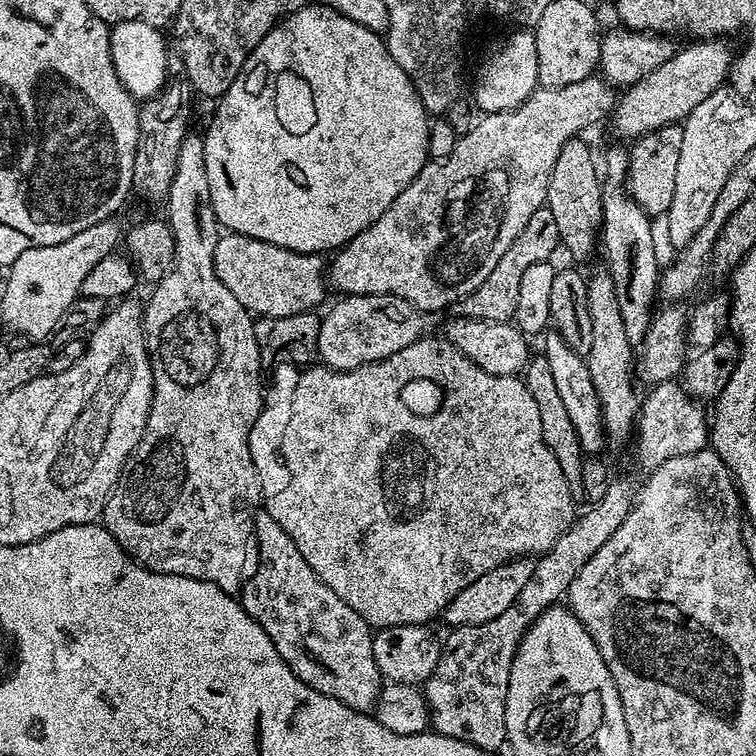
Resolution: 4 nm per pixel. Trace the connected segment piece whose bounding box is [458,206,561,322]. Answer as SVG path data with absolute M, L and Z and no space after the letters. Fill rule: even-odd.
M548 207L534 210L530 214L530 222L514 238L510 250L498 258L498 266L490 270L490 275L486 277L486 282L478 286L478 290L471 292L465 300L461 300L458 305L458 312L461 316L469 316L471 320L502 320L511 321L516 314L518 306L518 289L525 272L534 262L539 260L551 261L552 251L561 247L560 235L558 234L558 222L554 222L554 214L550 214Z

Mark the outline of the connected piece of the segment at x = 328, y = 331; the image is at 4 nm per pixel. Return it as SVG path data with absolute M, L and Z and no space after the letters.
M396 295L344 296L321 317L318 334L319 361L336 371L385 360L421 339L423 313Z

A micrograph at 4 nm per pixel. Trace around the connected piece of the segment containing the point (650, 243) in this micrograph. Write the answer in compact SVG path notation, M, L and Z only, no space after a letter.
M625 147L610 149L604 160L602 156L604 222L600 226L600 240L604 258L608 262L606 269L613 278L614 290L621 306L626 335L633 346L640 346L652 325L654 309L657 307L655 304L660 290L662 263L656 253L656 236L652 233L653 217L644 212L642 206L638 206L638 202L634 202L628 194L626 181L629 155L629 149Z

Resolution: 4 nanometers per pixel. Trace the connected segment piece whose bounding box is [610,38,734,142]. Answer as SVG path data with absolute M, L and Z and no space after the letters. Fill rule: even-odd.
M702 38L688 43L686 48L677 49L673 56L656 70L648 74L634 85L627 87L619 93L616 107L612 109L610 125L620 136L625 136L628 142L650 134L667 124L680 124L702 102L719 89L729 77L734 59L734 52L731 52L728 42L720 38Z

